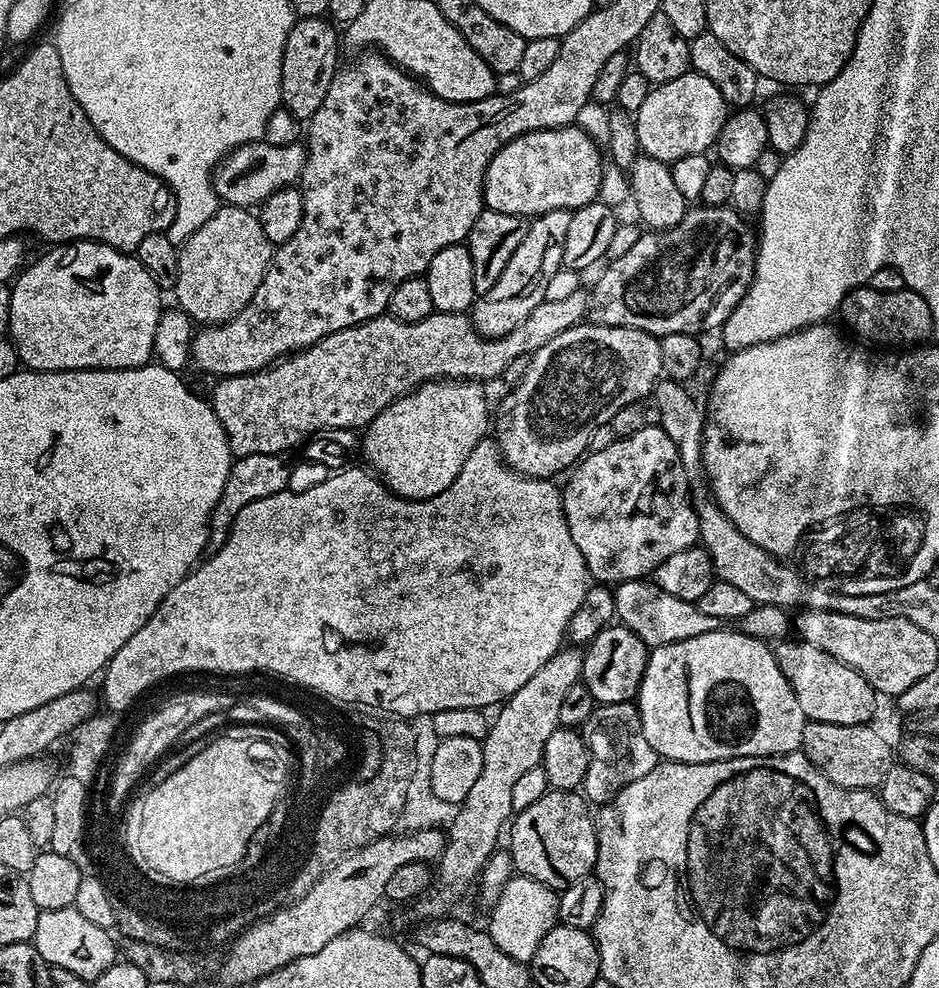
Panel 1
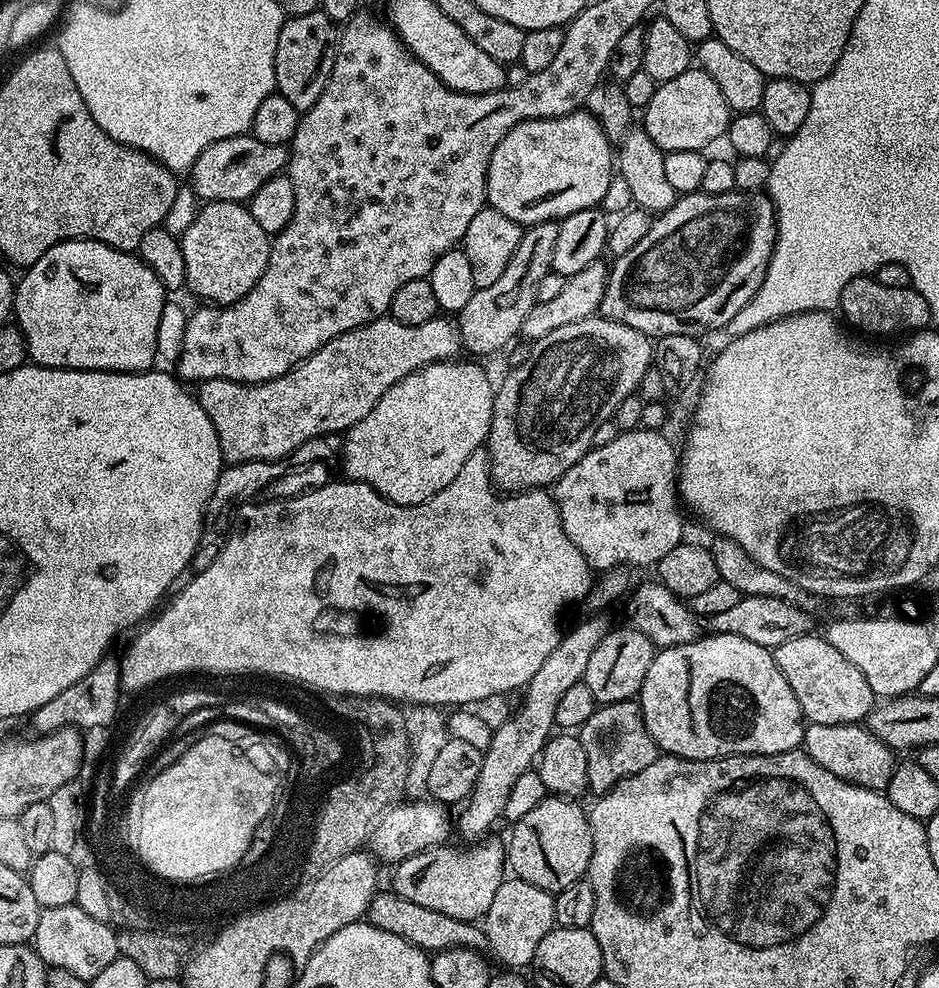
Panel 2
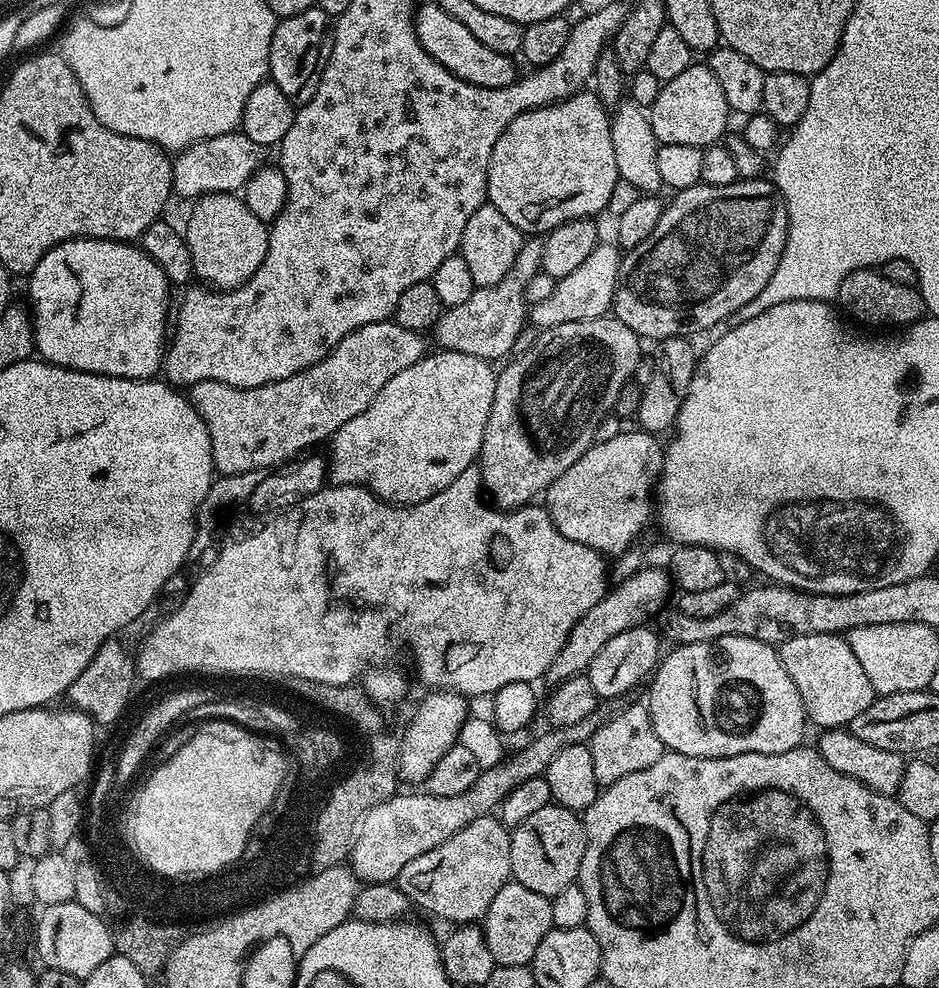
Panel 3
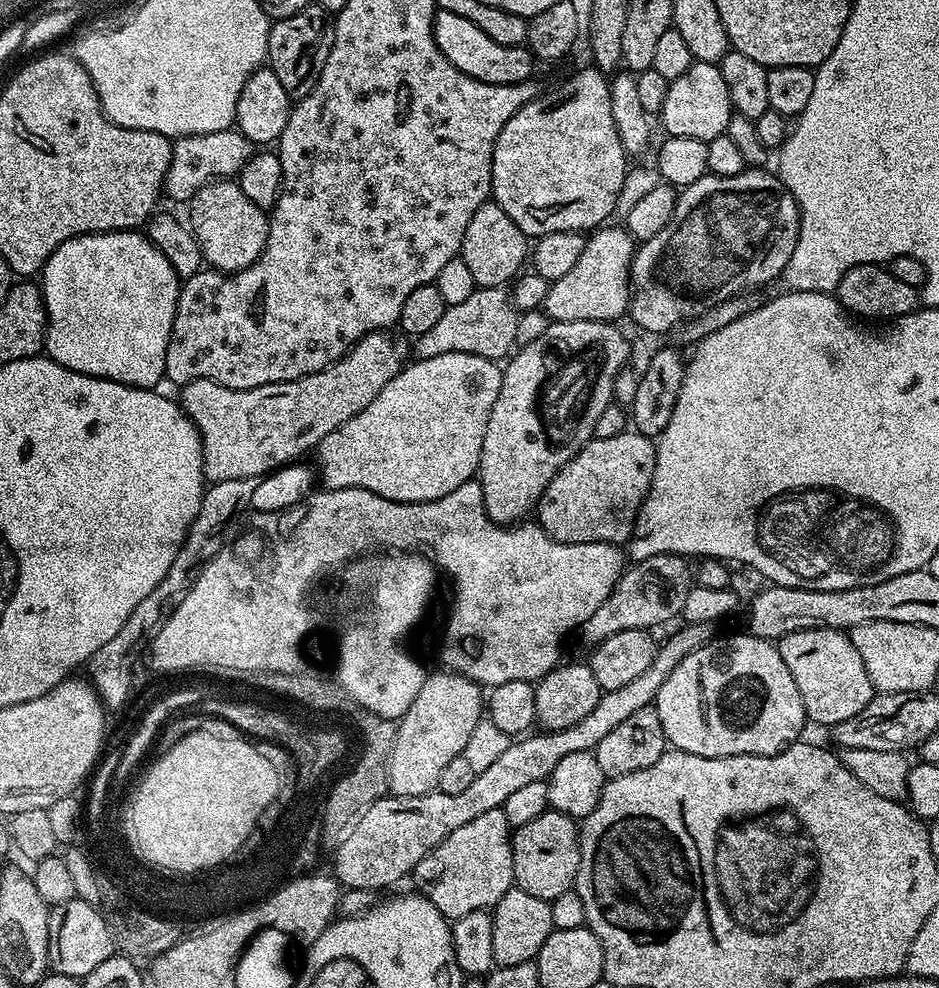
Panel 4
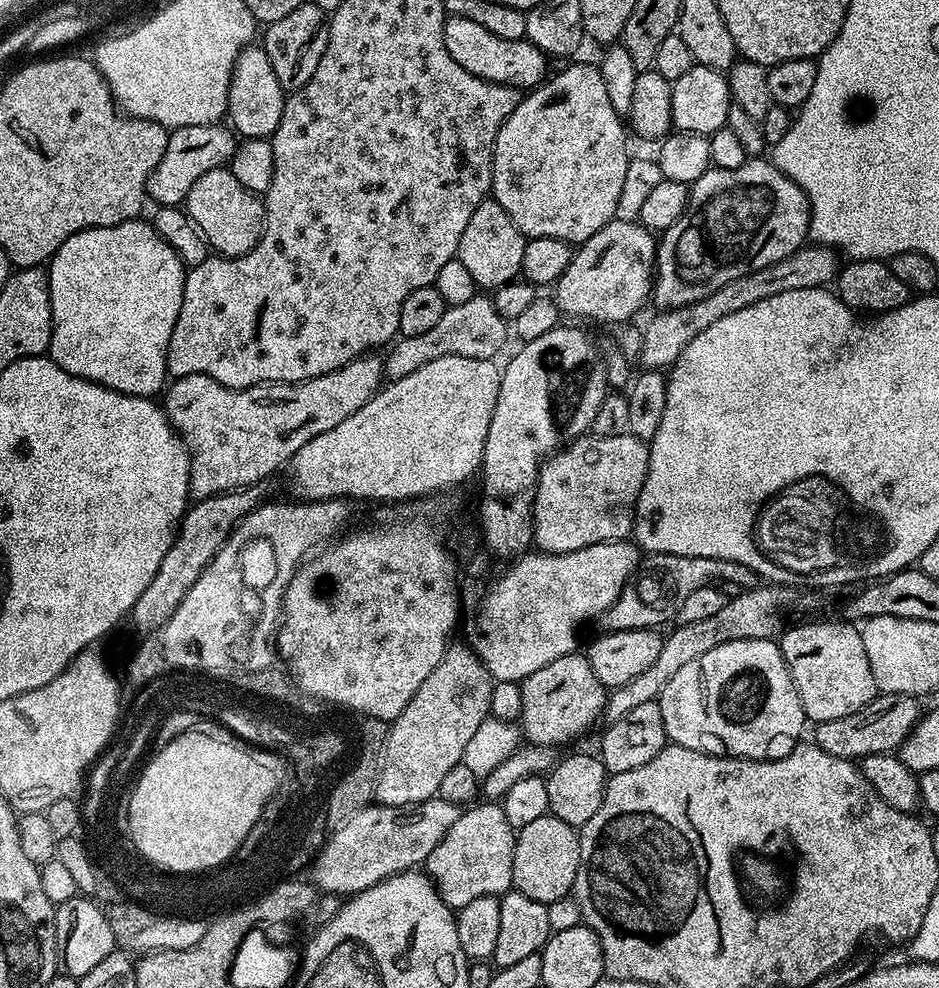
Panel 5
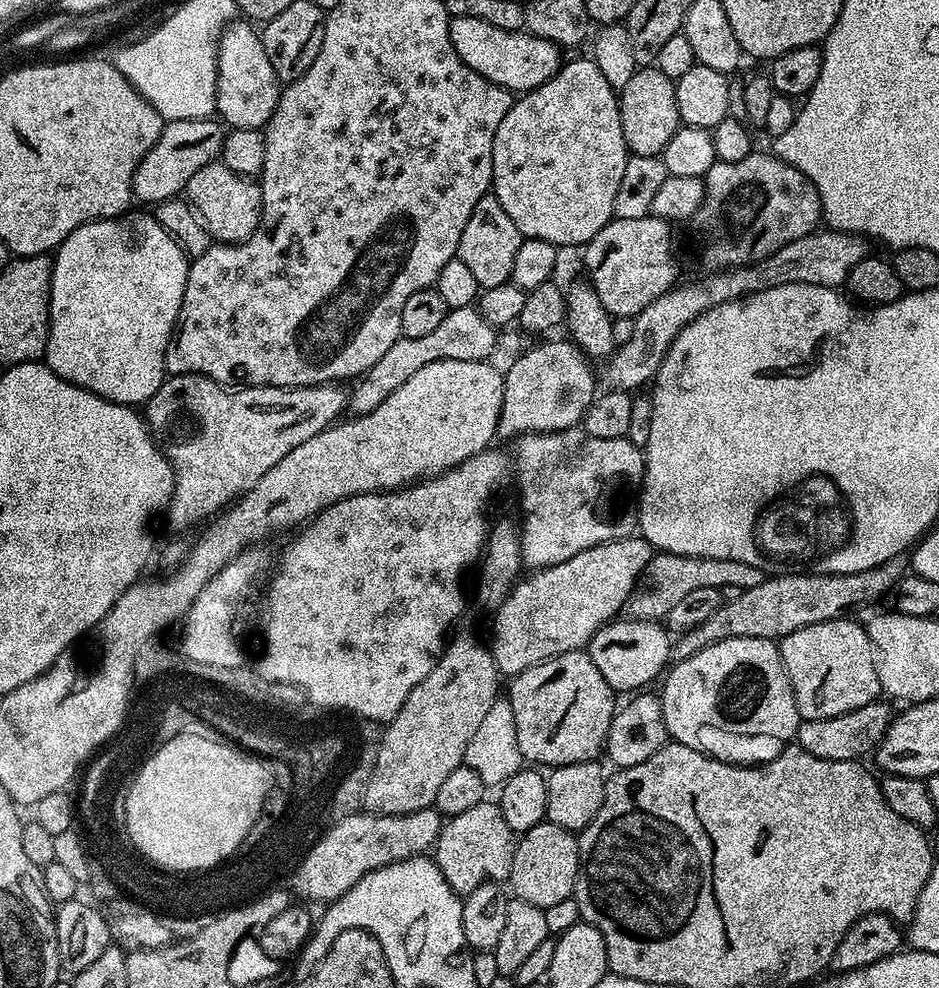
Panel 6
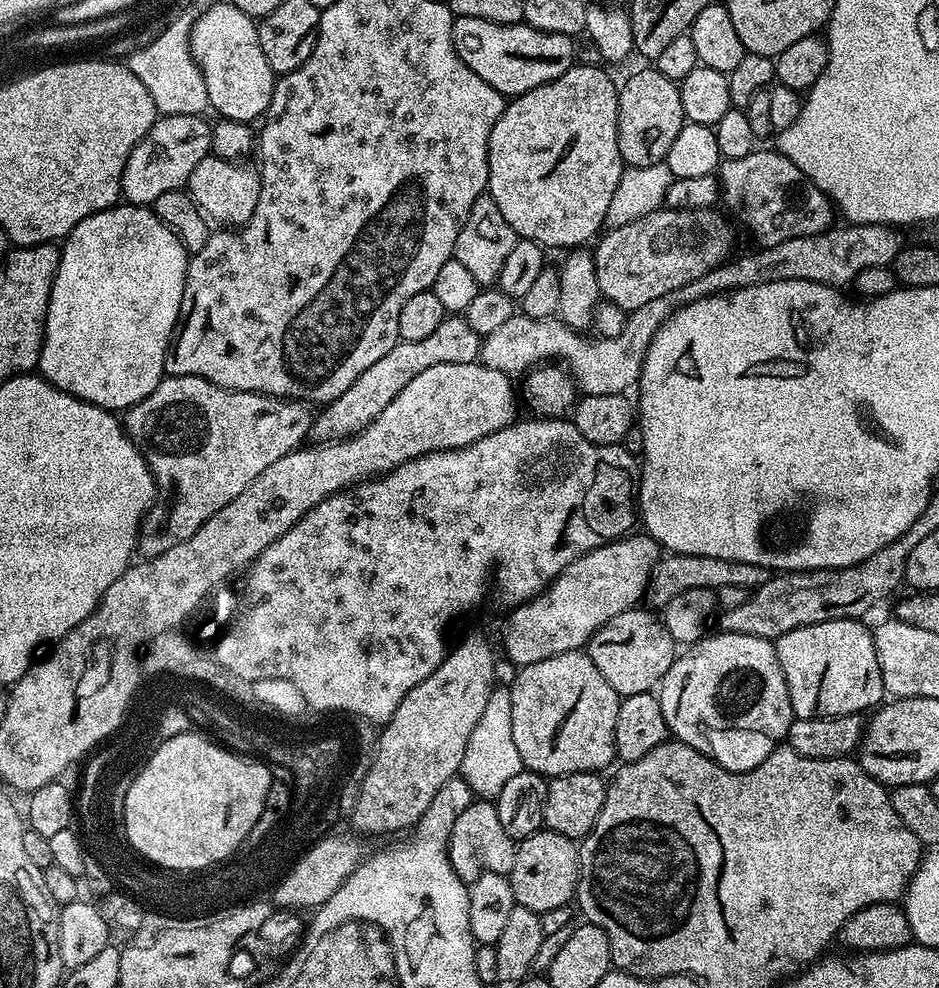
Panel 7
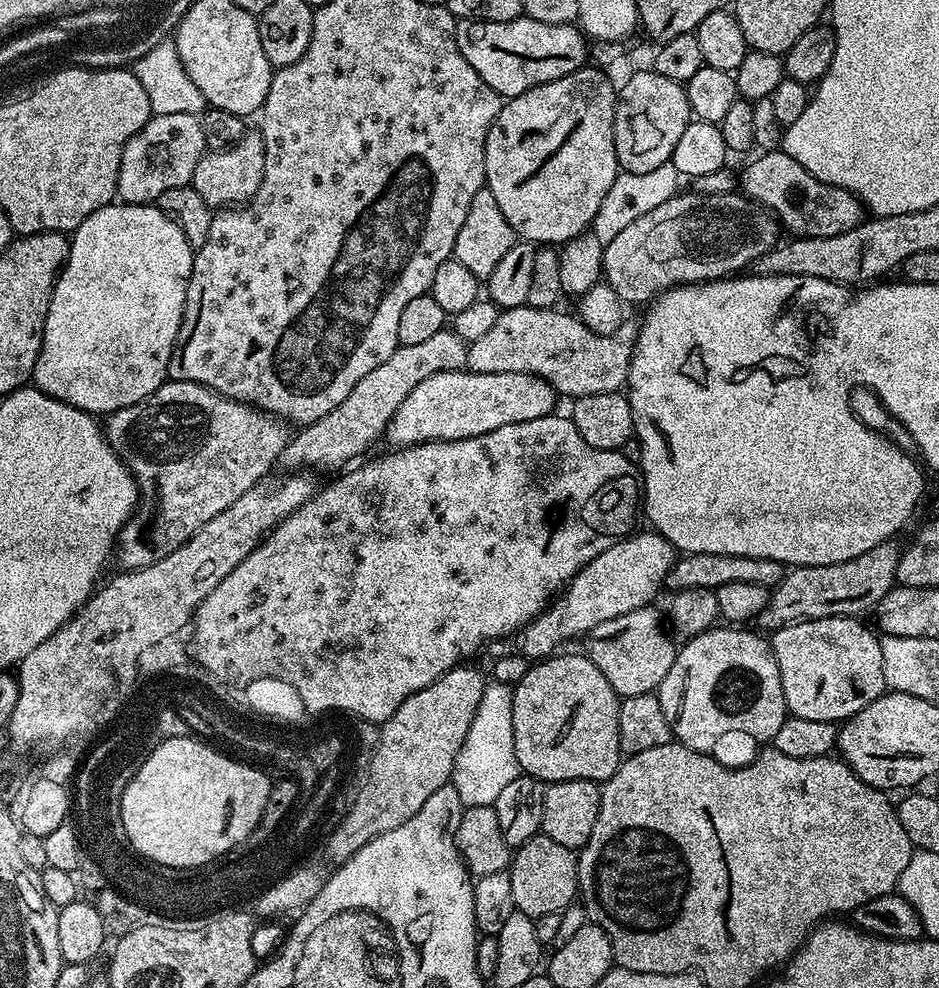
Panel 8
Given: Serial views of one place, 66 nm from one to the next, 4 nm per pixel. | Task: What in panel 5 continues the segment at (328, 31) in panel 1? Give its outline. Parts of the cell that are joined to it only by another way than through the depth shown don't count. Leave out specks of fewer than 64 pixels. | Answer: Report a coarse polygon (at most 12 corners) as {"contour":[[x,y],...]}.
{"contour":[[305,2],[267,25],[262,47],[285,93],[326,54],[329,13]]}

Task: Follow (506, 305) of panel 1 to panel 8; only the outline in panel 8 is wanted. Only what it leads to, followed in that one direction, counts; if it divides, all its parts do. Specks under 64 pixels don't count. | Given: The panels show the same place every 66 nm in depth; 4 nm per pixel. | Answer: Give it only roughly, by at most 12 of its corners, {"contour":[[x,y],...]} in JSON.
{"contour":[[448,326],[400,344],[346,402],[280,451],[288,470],[343,469],[387,433],[418,382],[461,371]]}

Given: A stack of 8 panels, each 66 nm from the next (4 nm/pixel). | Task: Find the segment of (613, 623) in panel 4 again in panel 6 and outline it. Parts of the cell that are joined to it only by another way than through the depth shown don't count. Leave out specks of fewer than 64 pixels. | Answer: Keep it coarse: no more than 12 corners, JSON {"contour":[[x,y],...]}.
{"contour":[[657,551],[630,590],[629,620],[660,622],[710,586],[758,586],[730,558]]}

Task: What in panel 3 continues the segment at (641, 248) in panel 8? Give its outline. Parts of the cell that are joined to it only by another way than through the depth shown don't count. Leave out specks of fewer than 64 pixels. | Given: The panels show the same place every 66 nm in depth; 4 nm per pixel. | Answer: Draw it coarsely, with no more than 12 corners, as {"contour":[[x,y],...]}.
{"contour":[[601,242],[550,298],[537,330],[609,315],[622,252]]}

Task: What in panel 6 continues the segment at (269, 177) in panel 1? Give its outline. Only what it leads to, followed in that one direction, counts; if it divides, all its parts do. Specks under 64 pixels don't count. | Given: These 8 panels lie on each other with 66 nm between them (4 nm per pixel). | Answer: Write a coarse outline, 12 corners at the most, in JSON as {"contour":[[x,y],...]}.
{"contour":[[216,118],[167,121],[132,179],[149,206],[219,157]]}

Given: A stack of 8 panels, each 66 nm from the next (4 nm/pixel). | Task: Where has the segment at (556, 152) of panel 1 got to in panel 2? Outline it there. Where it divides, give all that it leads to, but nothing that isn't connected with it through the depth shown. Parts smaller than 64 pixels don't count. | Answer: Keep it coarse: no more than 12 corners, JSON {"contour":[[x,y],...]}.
{"contour":[[591,112],[494,146],[486,200],[522,226],[600,206],[614,146]]}

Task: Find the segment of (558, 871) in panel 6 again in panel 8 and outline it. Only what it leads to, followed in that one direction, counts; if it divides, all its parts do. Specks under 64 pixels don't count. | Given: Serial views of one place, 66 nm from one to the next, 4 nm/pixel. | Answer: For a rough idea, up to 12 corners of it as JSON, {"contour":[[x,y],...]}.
{"contour":[[538,834],[507,869],[516,911],[563,912],[578,856]]}

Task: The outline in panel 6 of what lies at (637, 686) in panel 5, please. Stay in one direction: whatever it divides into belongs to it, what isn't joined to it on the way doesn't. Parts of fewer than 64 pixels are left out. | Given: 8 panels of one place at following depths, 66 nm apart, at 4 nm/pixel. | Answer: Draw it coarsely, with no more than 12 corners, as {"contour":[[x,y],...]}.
{"contour":[[897,558],[858,574],[792,570],[679,633],[679,662],[726,638],[779,642],[889,595]]}

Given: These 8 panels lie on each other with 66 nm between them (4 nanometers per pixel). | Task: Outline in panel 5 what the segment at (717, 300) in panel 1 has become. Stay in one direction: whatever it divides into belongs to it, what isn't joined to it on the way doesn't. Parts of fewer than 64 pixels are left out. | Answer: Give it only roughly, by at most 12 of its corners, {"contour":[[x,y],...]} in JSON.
{"contour":[[771,159],[708,168],[659,237],[667,310],[805,247],[812,208]]}

